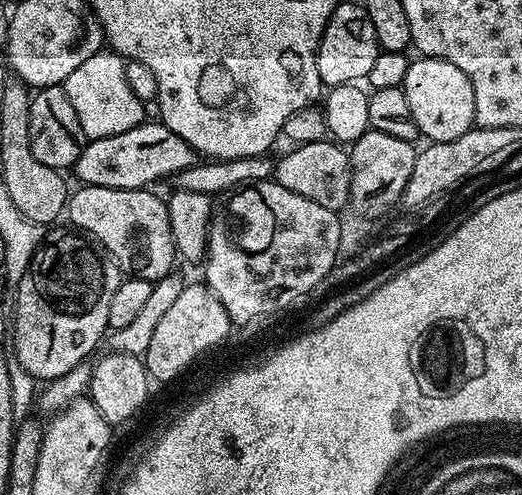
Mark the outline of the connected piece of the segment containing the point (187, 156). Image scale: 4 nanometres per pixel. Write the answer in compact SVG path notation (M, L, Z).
M147 120L139 124L136 128L128 128L128 132L120 132L120 136L104 136L103 138L91 138L87 141L86 145L83 146L80 156L76 160L76 164L72 168L72 174L75 174L79 179L79 183L87 186L103 186L104 188L116 188L117 190L140 190L149 187L150 182L158 182L161 178L169 176L177 176L182 170L187 170L190 166L197 166L200 161L200 155L198 151L193 150L190 145L184 140L180 140L180 136L176 136L176 132L172 132L169 127L162 123L160 120Z

